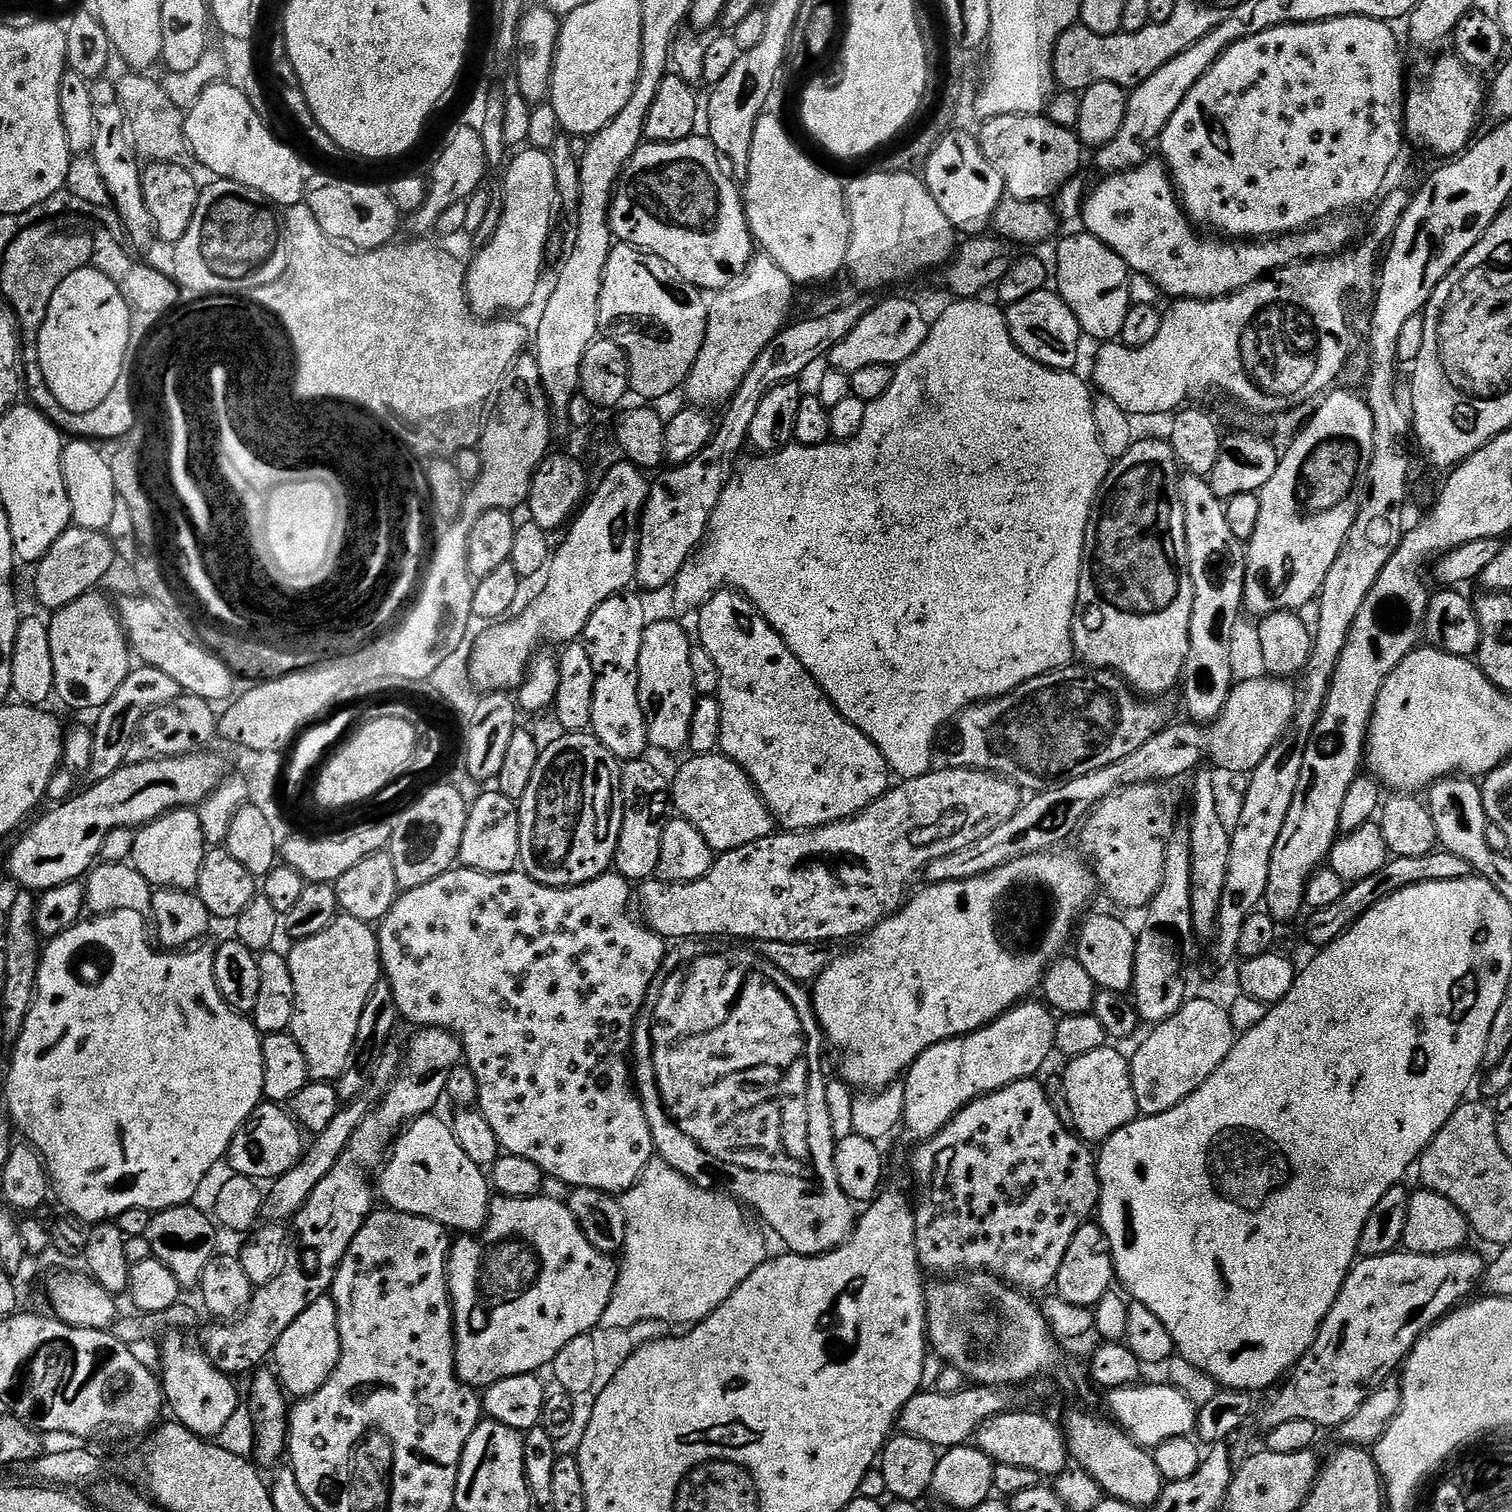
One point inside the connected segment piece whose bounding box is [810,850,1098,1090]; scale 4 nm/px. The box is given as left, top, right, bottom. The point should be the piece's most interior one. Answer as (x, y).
(957, 956)

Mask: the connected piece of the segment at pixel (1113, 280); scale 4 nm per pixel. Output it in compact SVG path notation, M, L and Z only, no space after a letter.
M1077 231L1077 236L1068 236L1056 248L1056 268L1054 264L1054 288L1070 306L1074 318L1078 318L1080 331L1085 337L1093 336L1096 342L1112 342L1119 337L1126 311L1126 293L1129 286L1130 270L1106 242L1094 238L1089 232Z

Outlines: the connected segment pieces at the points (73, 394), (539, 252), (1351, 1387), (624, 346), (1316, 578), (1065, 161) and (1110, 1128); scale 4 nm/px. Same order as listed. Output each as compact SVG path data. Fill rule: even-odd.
M94 266L77 269L70 278L66 278L66 282L62 282L62 286L58 286L58 290L54 290L46 322L42 322L42 330L36 339L42 378L46 386L50 386L50 394L54 394L66 410L79 416L99 413L102 401L110 395L110 390L114 390L122 373L129 339L130 310L126 306L126 298L118 294L118 286L114 286L114 282Z
M531 146L525 147L523 150L517 151L516 156L507 165L508 173L504 176L502 187L504 189L504 209L502 210L502 218L498 222L498 230L494 230L494 234L488 239L488 243L479 249L480 253L473 258L472 264L467 265L468 277L466 278L466 294L468 295L468 304L472 311L481 318L500 318L505 314L520 314L524 307L531 302L536 296L536 287L540 284L540 271L544 268L544 251L548 248L548 235L552 232L552 207L557 207L558 197L556 194L556 171L554 170L554 162L551 155L545 149L534 148Z
M1397 1250L1381 1256L1363 1257L1349 1272L1344 1288L1338 1294L1330 1314L1326 1314L1323 1324L1320 1325L1316 1341L1306 1355L1301 1356L1287 1377L1286 1383L1279 1389L1281 1392L1265 1410L1265 1429L1277 1428L1285 1422L1314 1422L1317 1429L1336 1430L1354 1414L1358 1414L1358 1410L1371 1398L1372 1393L1384 1387L1391 1377L1388 1375L1403 1365L1416 1341L1433 1324L1443 1320L1457 1305L1467 1301L1475 1288L1479 1289L1483 1285L1486 1260L1478 1253L1468 1251L1447 1252L1444 1256L1427 1256Z
M617 243L613 247L610 258L606 262L606 270L604 271L604 281L602 282L602 294L600 295L600 332L607 339L613 340L625 354L628 356L628 383L633 393L637 392L641 396L641 401L656 402L652 400L660 400L663 396L668 396L676 387L683 385L688 379L690 370L694 366L694 362L698 358L698 354L704 345L706 338L706 326L708 325L708 309L709 301L704 301L705 293L701 289L695 288L694 285L688 284L673 268L669 268L666 262L662 262L662 258L658 258L653 252L644 252L641 248L633 248L631 244Z
M1332 390L1319 401L1320 409L1308 420L1308 425L1292 440L1288 449L1283 449L1278 470L1274 470L1274 478L1266 482L1258 495L1260 509L1258 510L1258 530L1246 541L1246 578L1244 579L1244 606L1243 611L1252 618L1263 618L1275 612L1296 612L1304 608L1308 603L1315 601L1320 595L1322 586L1326 582L1326 574L1330 574L1330 566L1338 558L1350 530L1354 526L1354 518L1358 518L1358 506L1360 495L1364 493L1370 462L1374 454L1374 414L1370 410L1367 399L1356 392L1336 392Z
M1002 114L998 118L990 118L979 125L978 139L982 154L986 154L986 162L998 170L1004 179L1004 191L1014 200L1043 200L1051 201L1059 197L1061 190L1072 179L1077 177L1080 163L1084 160L1086 149L1080 142L1079 136L1070 128L1063 128L1049 120L1047 115L1015 116Z
M1105 1046L1090 1050L1090 1054L1073 1056L1067 1061L1068 1069L1062 1072L1073 1129L1081 1140L1092 1146L1108 1140L1138 1116L1129 1057L1112 1047L1116 1046Z

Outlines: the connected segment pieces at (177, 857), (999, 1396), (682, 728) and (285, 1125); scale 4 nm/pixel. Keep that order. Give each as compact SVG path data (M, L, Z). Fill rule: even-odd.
M181 807L165 812L163 816L143 825L136 832L136 841L134 842L130 863L132 867L138 869L142 874L142 878L148 880L153 889L173 888L174 890L190 892L195 889L198 882L205 855L206 845L204 843L202 824L199 822L198 811L195 807Z
M966 1386L961 1392L947 1396L935 1390L921 1390L900 1411L898 1428L905 1436L922 1438L937 1450L967 1445L990 1418L1009 1411L1008 1396L1000 1386Z
M653 619L642 638L642 654L638 658L638 694L648 723L648 742L653 749L680 752L689 747L692 738L692 719L698 693L694 674L690 674L690 654L693 641L688 641L684 628L672 620Z
M262 1102L234 1134L228 1147L226 1164L237 1176L248 1176L257 1182L271 1182L298 1164L305 1151L306 1136L295 1119L281 1105Z

